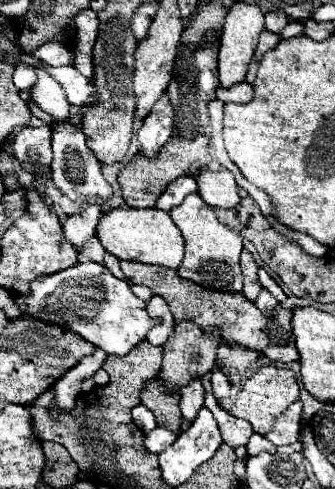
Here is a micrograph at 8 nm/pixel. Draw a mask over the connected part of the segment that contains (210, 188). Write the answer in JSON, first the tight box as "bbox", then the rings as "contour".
{"bbox":[197,169,245,209],"contour":[[[203,169],[197,175],[197,187],[199,187],[197,191],[199,197],[209,207],[217,207],[217,209],[235,207],[245,197],[245,191],[237,187],[231,171]]]}

